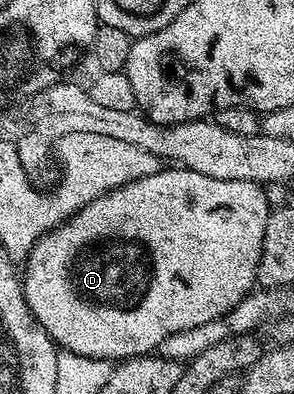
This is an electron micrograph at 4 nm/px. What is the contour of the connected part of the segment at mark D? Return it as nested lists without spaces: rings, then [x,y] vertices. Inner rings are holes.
[[[163,168],[157,174],[134,178],[131,184],[123,184],[91,200],[91,204],[84,206],[78,214],[41,235],[29,249],[23,262],[23,289],[29,310],[62,351],[106,360],[140,358],[143,354],[154,353],[163,340],[167,340],[167,336],[175,336],[175,332],[187,332],[189,328],[199,328],[199,324],[207,324],[207,320],[215,320],[231,312],[231,308],[235,308],[235,304],[239,304],[239,300],[243,300],[254,289],[263,248],[263,228],[267,228],[270,209],[268,193],[256,182],[215,180],[212,176],[203,176],[203,172],[184,168]]]

